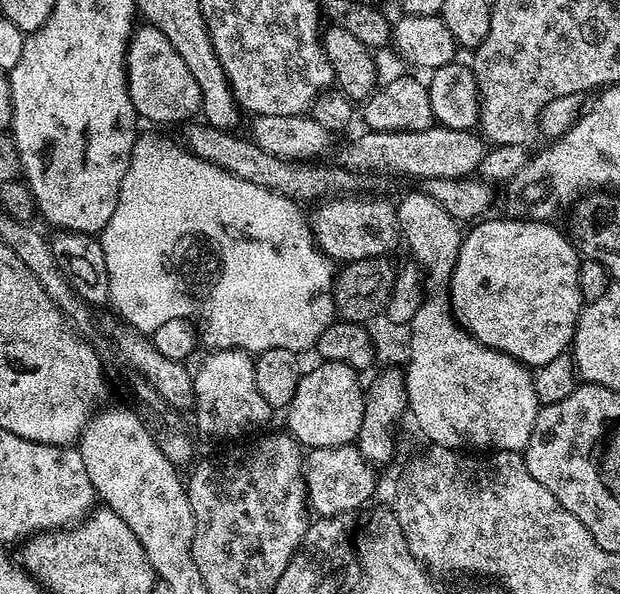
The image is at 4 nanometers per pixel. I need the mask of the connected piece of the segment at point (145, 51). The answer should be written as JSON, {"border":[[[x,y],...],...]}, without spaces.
{"border":[[[150,26],[136,27],[127,43],[127,89],[136,117],[143,119],[144,116],[155,124],[182,125],[198,117],[203,106],[201,86],[197,86],[193,74],[189,74],[189,66],[185,66],[181,54],[173,50],[173,42],[169,42],[161,30]]]}

